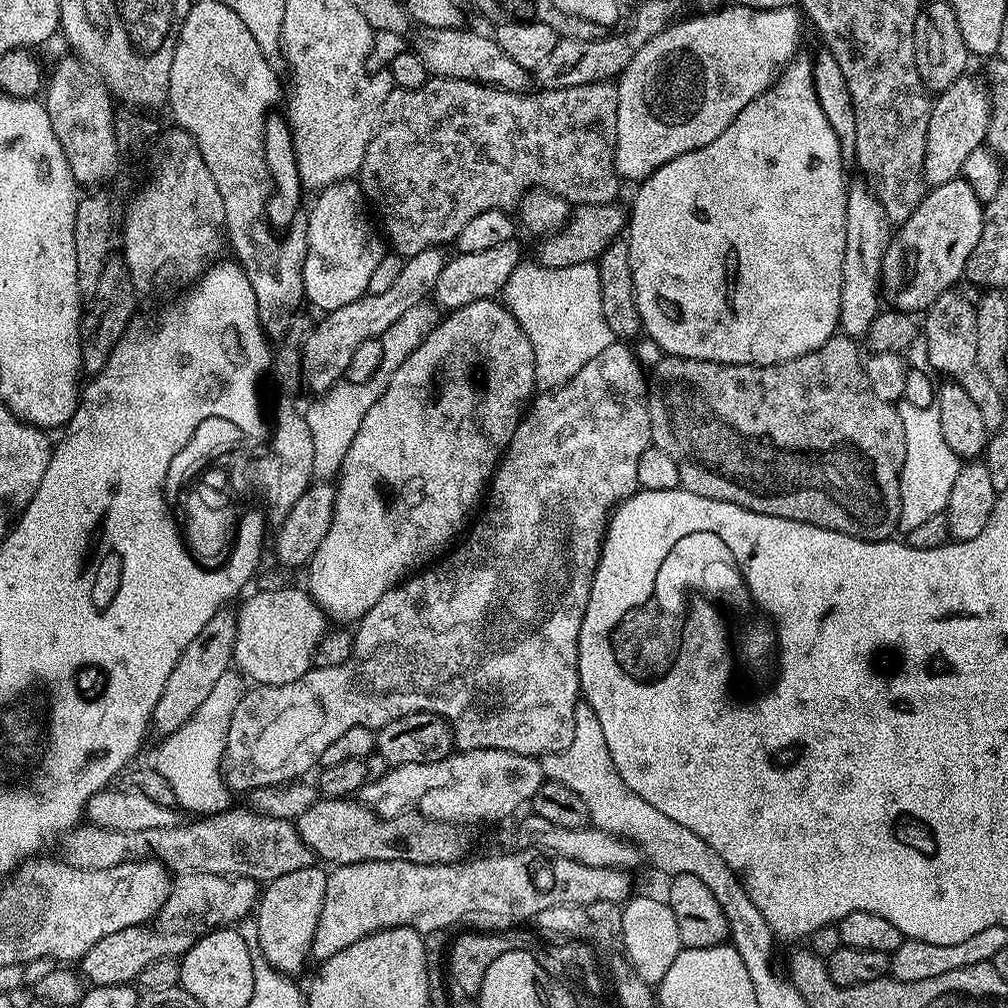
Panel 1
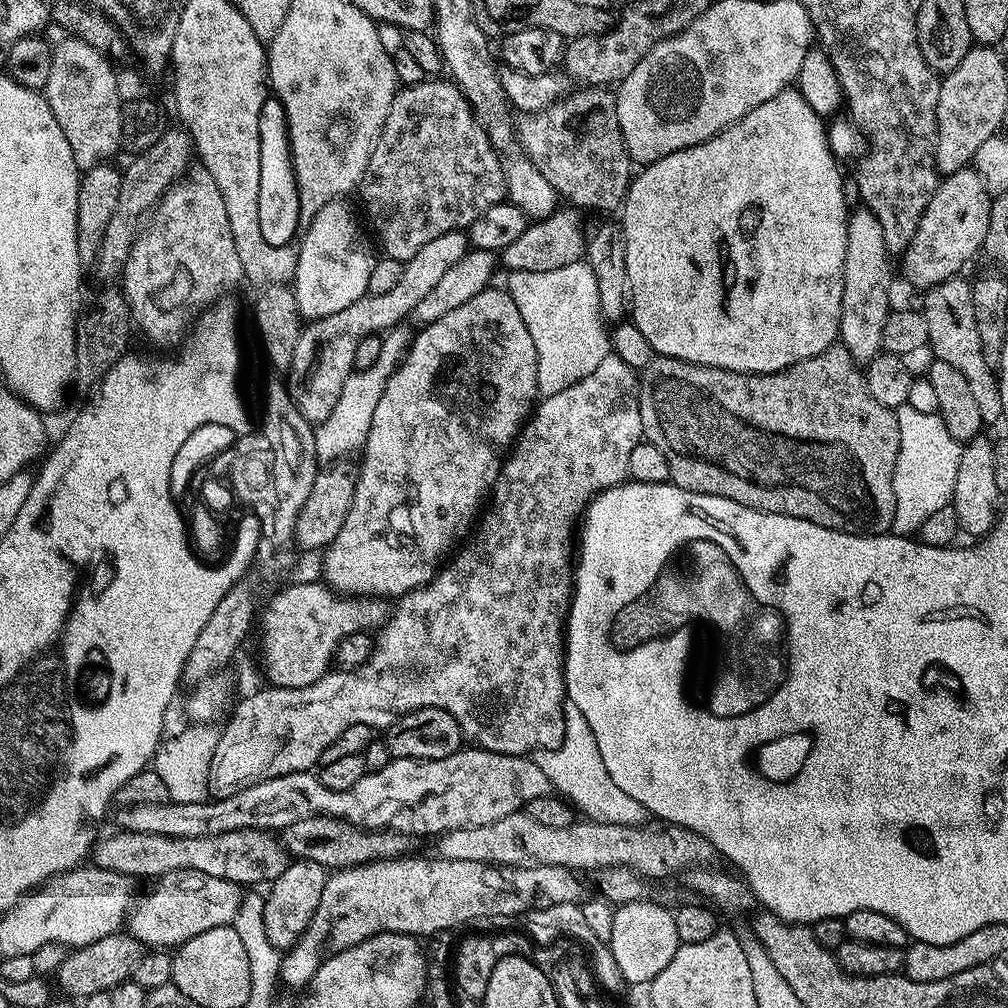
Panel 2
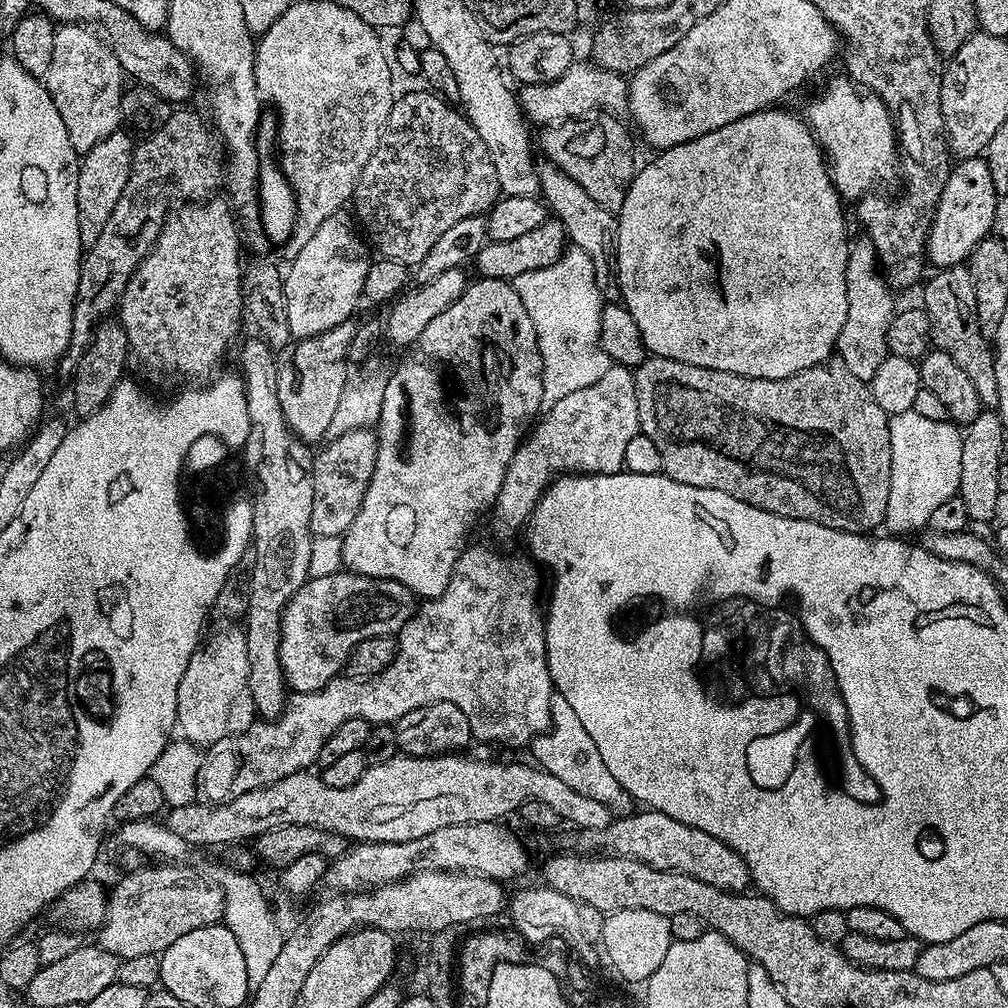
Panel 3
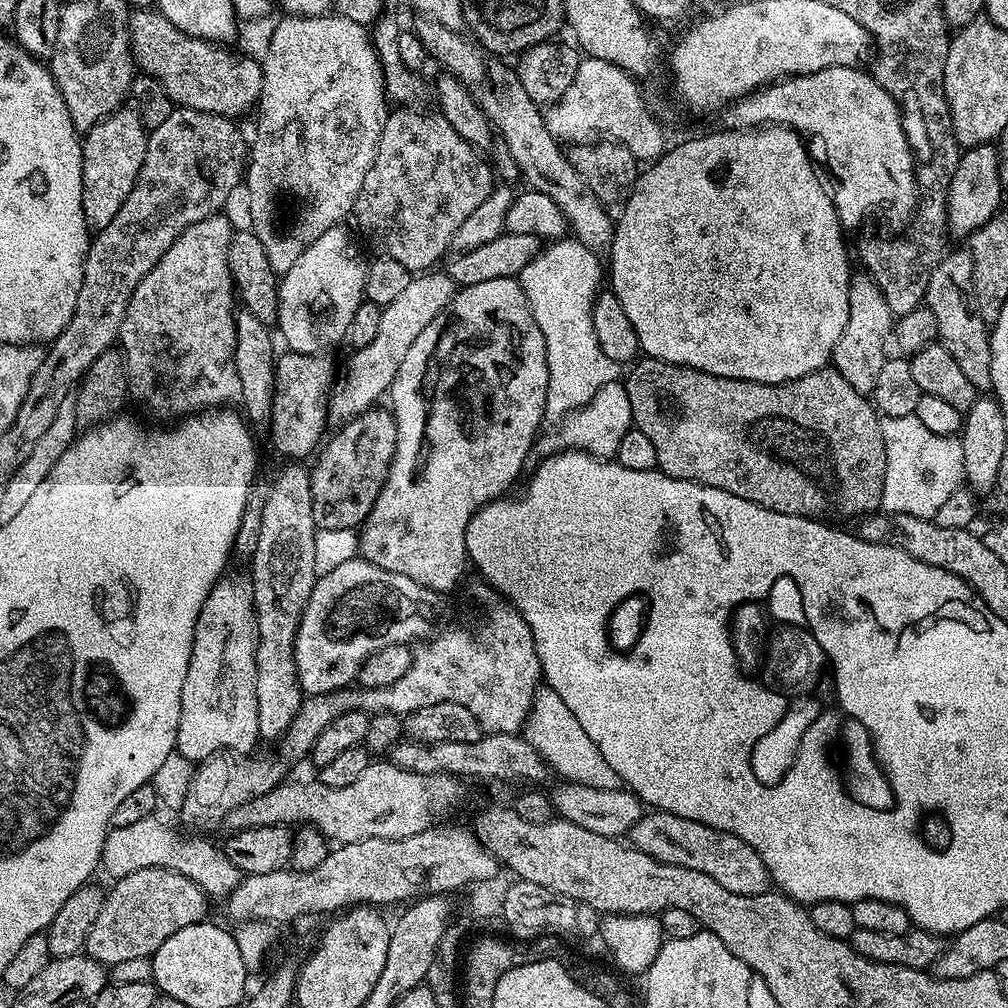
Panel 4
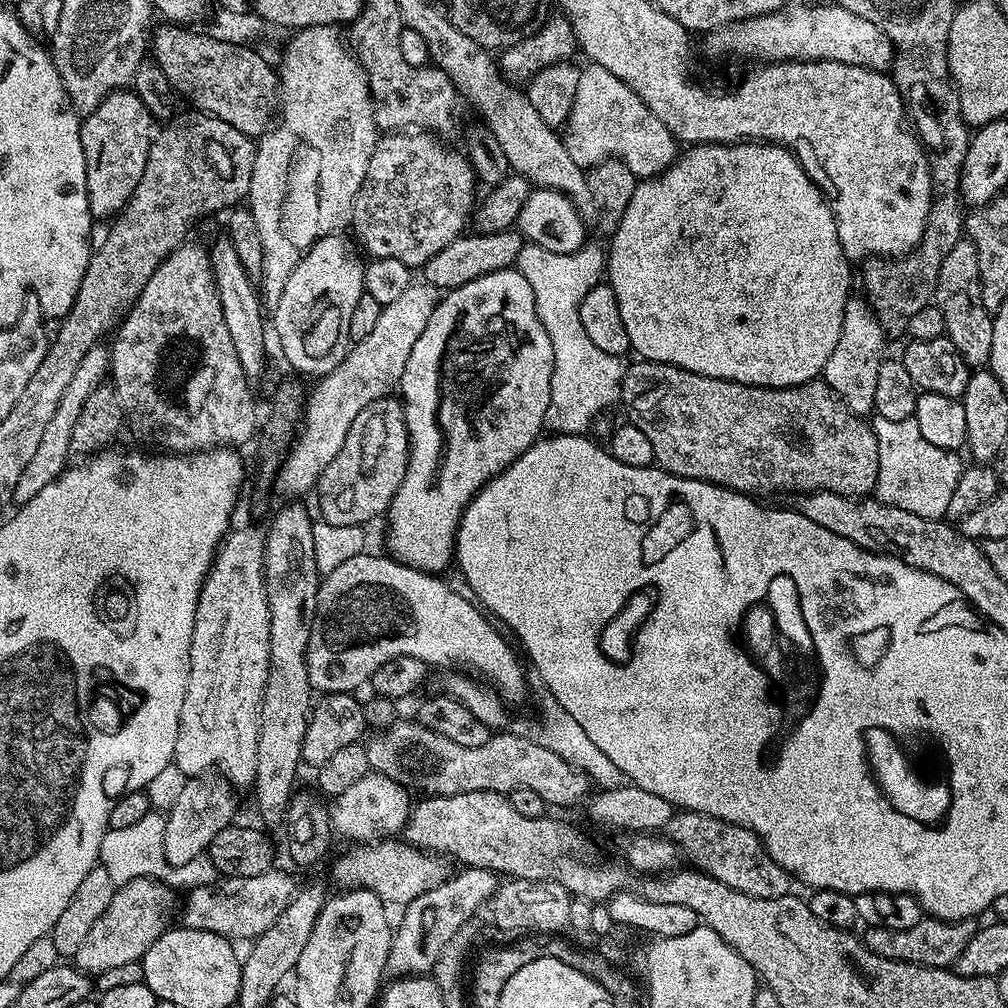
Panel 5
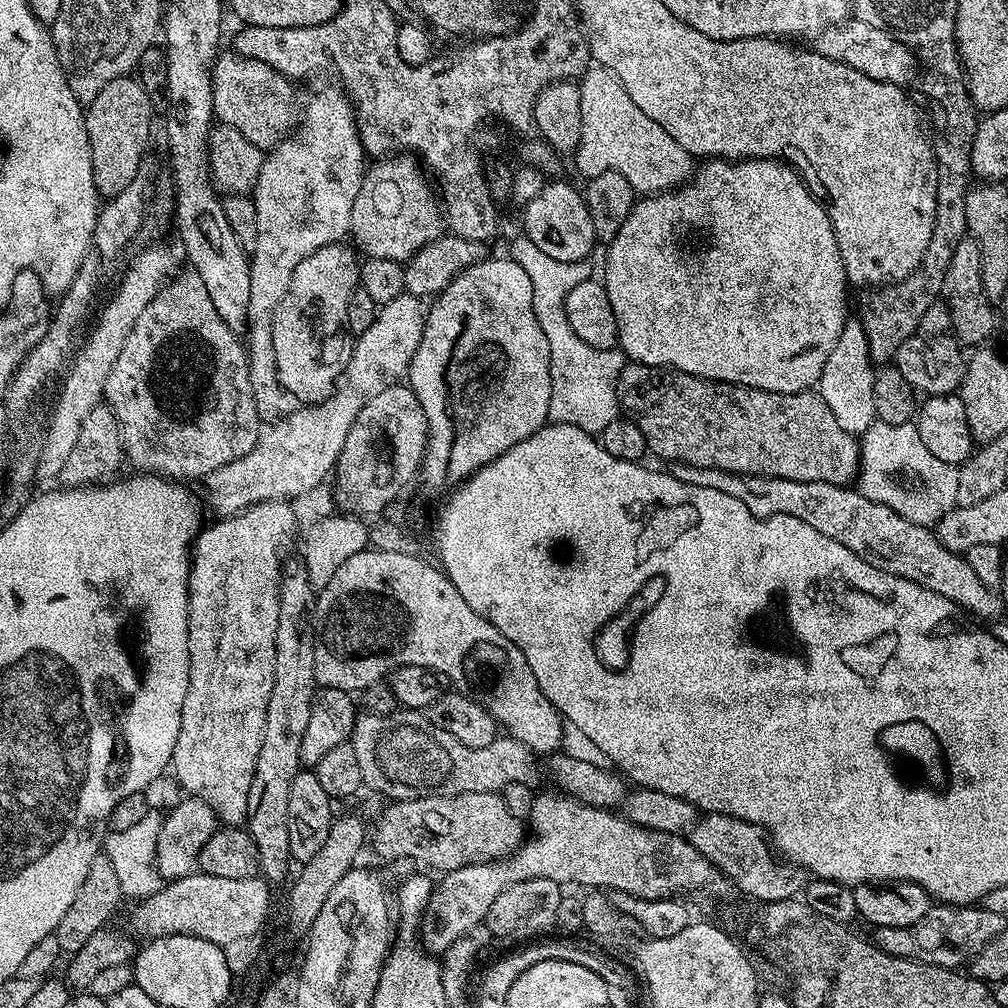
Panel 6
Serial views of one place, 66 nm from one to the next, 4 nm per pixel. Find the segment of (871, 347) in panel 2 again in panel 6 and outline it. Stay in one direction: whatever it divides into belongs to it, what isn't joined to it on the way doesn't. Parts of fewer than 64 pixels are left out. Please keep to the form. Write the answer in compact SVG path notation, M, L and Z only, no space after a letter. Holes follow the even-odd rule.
M856 318L845 319L842 334L838 334L838 342L834 342L834 350L830 358L826 358L826 366L822 366L818 394L826 406L830 406L834 418L838 418L838 426L851 436L863 437L864 431L877 419L874 410L876 374L864 325Z

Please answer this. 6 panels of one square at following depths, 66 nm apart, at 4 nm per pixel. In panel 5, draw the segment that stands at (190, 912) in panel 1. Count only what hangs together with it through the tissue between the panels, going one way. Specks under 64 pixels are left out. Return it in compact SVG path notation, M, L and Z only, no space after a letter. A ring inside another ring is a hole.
M146 877L119 885L114 898L110 898L110 906L106 906L102 918L98 918L98 922L94 922L93 928L90 929L90 934L86 934L82 947L74 957L75 967L95 978L114 966L126 966L126 962L143 961L146 950L150 950L158 935L156 888L157 881Z

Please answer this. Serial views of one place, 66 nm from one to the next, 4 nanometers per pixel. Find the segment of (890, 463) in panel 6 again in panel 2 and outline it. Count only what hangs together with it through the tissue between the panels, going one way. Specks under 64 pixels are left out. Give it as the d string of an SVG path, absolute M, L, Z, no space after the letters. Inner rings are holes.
M908 403L895 409L900 435L900 449L896 455L894 482L894 518L890 529L894 536L912 536L919 533L922 522L951 504L954 481L958 479L961 441L946 430L939 412L922 414Z

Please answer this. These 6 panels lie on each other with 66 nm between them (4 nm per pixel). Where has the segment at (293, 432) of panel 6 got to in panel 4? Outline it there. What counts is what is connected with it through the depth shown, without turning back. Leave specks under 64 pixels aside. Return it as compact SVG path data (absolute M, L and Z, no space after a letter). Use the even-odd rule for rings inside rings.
M429 270L423 274L413 275L410 286L406 286L405 292L394 298L394 302L382 307L382 322L378 325L378 335L370 346L362 346L351 353L348 365L342 374L335 377L335 383L331 387L331 395L328 397L327 419L333 425L343 426L348 421L373 407L380 395L391 389L394 378L398 374L398 366L402 366L402 358L414 346L414 338L438 318L438 314L444 310L452 297L456 295L458 286L442 270Z

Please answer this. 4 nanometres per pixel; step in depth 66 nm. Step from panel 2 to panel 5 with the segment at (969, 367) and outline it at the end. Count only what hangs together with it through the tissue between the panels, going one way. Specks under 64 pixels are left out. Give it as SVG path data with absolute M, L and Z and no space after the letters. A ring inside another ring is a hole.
M957 246L950 254L942 257L942 266L938 270L934 307L942 310L944 335L962 354L962 358L973 369L980 370L988 364L992 353L993 313L982 306L980 297L980 271L978 270L978 250L971 246Z

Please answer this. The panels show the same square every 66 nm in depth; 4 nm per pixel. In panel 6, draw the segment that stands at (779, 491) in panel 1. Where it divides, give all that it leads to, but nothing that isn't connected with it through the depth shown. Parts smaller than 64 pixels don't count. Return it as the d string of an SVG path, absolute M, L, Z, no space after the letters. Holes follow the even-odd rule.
M635 362L625 363L620 381L616 387L620 395L621 409L636 423L638 430L646 437L649 453L654 457L661 456L667 462L677 464L689 464L690 466L702 466L703 468L717 468L727 472L737 472L747 476L773 476L774 478L790 478L794 482L830 482L831 484L851 485L857 479L860 470L860 447L861 441L851 436L842 426L838 426L838 418L826 406L826 402L815 391L795 392L794 394L774 394L757 388L747 388L741 384L727 384L717 380L707 380L694 374L677 372L670 368L651 368L645 364Z

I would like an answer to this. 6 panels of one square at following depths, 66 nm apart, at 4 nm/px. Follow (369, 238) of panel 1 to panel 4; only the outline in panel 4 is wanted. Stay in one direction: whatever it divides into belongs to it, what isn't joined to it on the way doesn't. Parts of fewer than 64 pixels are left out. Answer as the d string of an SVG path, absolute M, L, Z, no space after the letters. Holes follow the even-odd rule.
M337 226L318 234L298 262L279 277L279 300L277 302L276 324L284 335L287 347L304 356L323 353L343 341L348 335L350 318L354 310L365 303L364 287L368 264L356 245L357 237Z

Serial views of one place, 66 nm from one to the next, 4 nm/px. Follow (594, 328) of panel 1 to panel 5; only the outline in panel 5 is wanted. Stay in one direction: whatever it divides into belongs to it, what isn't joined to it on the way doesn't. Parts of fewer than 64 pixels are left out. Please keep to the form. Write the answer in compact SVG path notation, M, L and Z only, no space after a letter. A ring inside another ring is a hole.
M592 242L585 243L583 248L570 254L556 254L554 250L542 250L542 246L525 243L521 247L514 265L516 271L530 282L530 290L534 290L534 306L538 310L538 318L542 326L546 326L546 334L550 334L550 346L554 346L554 374L550 378L550 406L546 406L544 427L552 434L584 434L589 430L592 419L599 412L604 412L612 403L621 399L620 384L624 381L625 361L614 354L602 354L594 342L586 335L580 317L582 298L595 284L601 283L606 276L606 252L603 247Z

